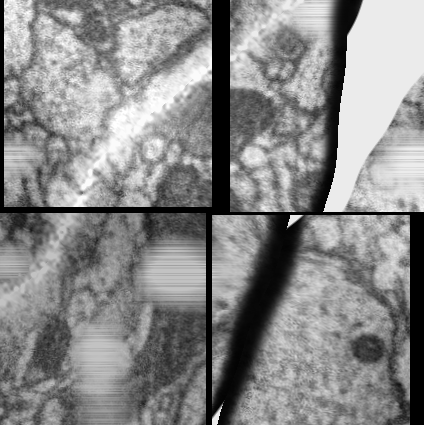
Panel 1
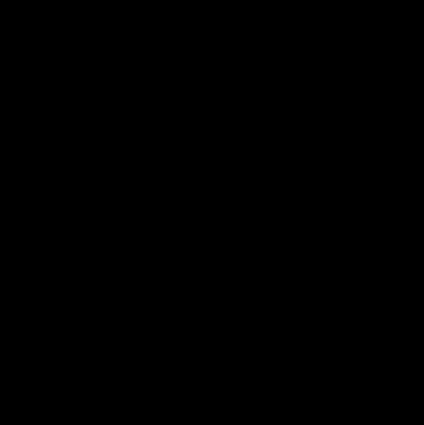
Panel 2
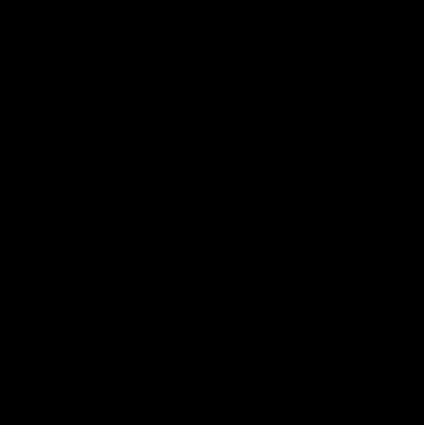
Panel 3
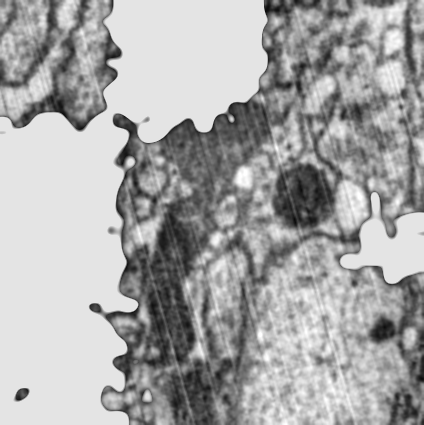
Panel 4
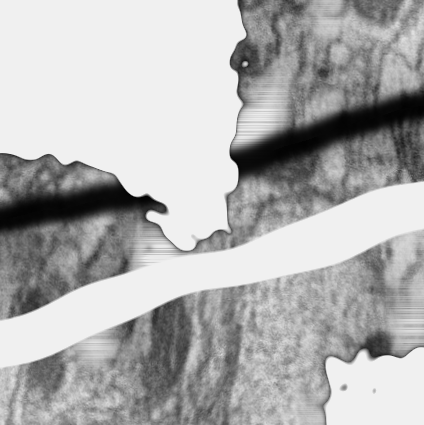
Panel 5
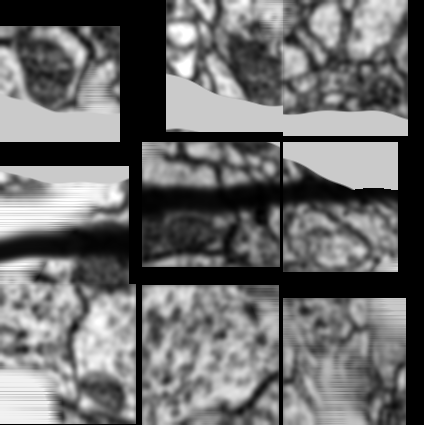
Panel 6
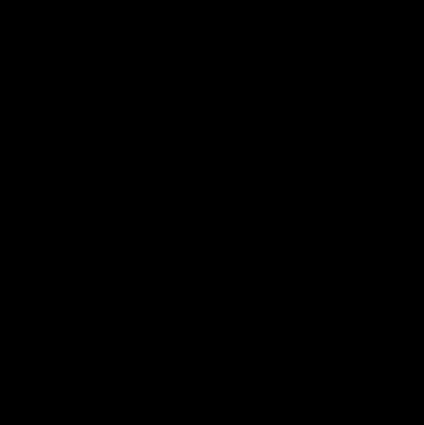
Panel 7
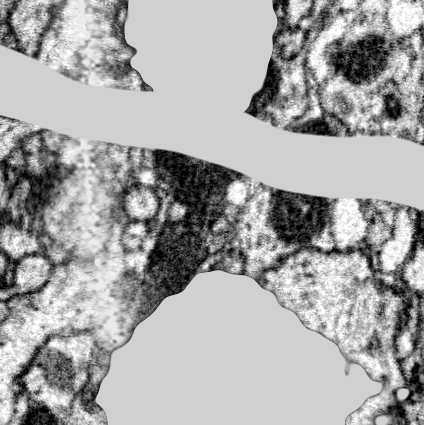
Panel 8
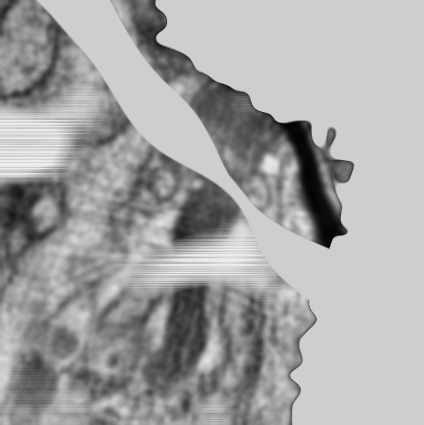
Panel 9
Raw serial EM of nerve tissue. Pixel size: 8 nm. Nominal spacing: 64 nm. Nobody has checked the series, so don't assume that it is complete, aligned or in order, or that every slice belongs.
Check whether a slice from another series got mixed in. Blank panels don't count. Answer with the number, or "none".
6

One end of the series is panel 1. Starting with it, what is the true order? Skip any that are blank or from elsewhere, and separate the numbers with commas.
1, 5, 9, 4, 8

